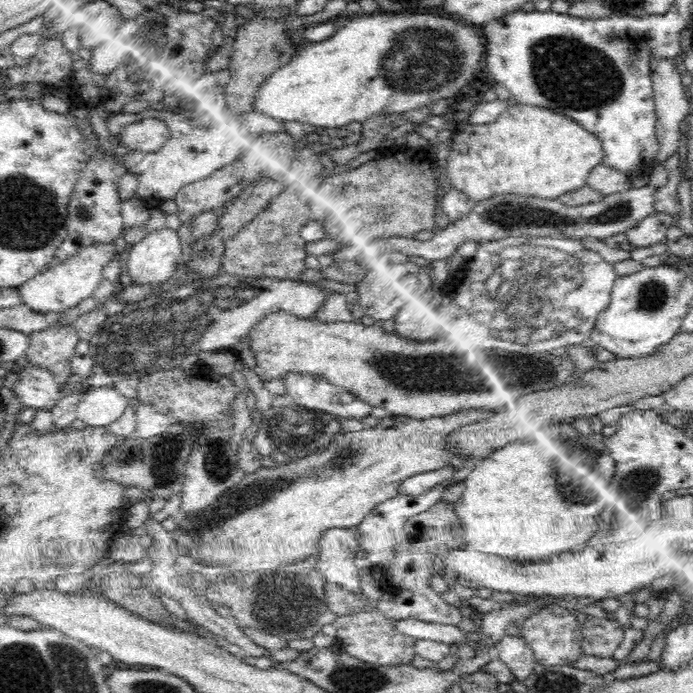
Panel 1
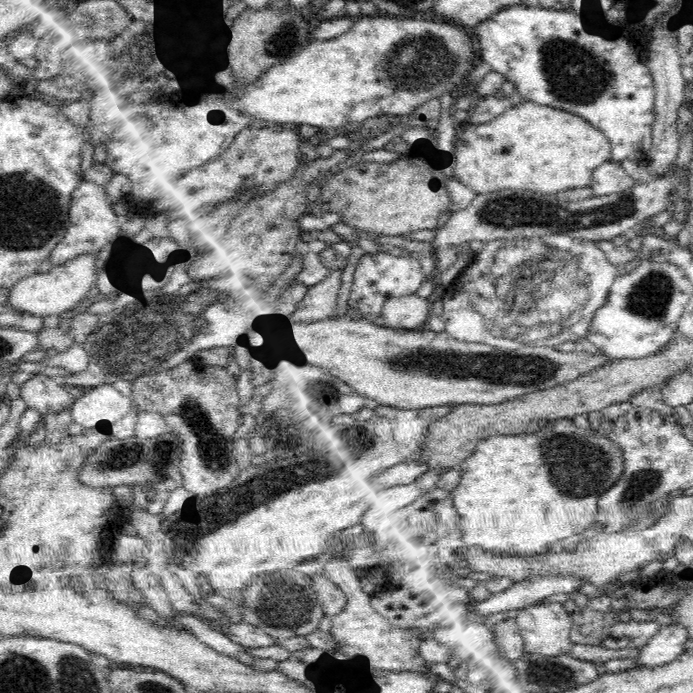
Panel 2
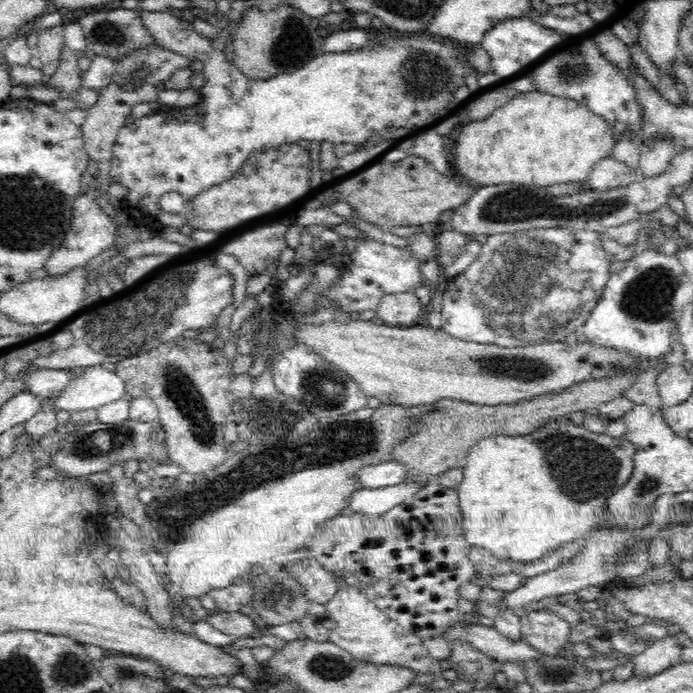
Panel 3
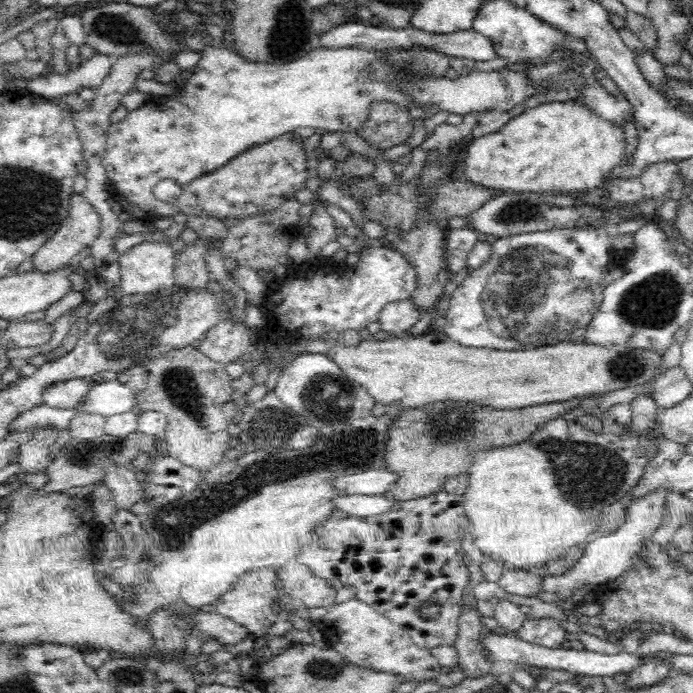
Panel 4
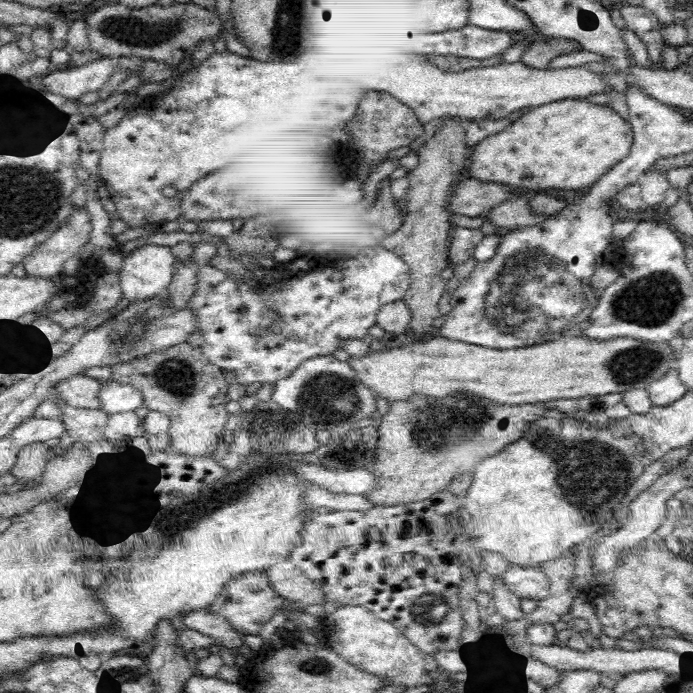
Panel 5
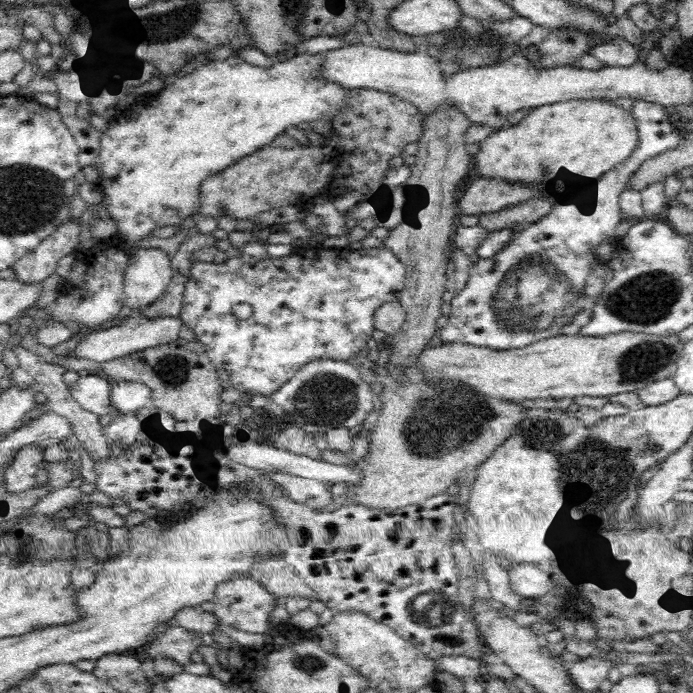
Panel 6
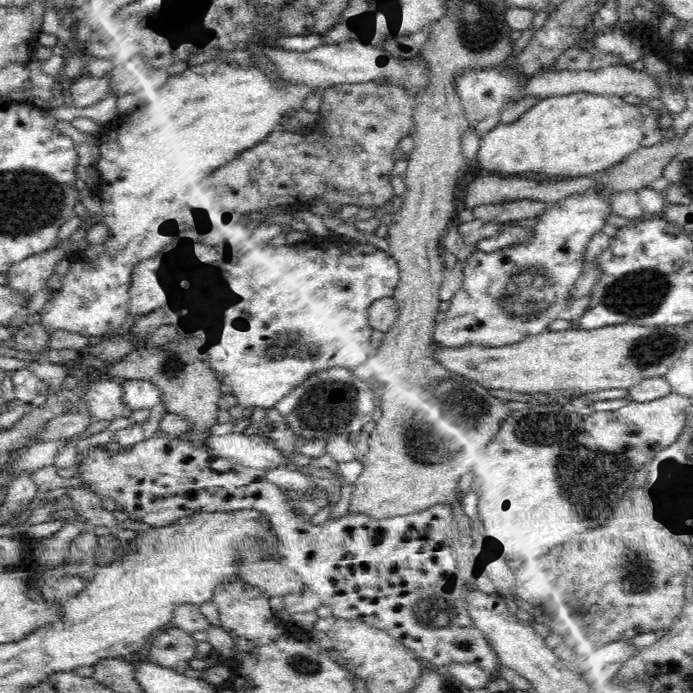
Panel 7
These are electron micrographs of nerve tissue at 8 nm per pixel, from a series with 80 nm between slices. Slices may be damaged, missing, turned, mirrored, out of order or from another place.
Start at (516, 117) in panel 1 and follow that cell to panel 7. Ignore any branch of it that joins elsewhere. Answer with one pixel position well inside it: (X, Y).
(576, 136)

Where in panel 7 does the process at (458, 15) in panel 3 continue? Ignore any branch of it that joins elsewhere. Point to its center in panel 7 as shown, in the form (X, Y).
(410, 13)

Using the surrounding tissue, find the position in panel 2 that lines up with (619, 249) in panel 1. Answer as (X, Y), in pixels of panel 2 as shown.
(620, 248)

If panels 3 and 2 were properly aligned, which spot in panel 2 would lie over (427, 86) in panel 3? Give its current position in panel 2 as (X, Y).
(418, 71)

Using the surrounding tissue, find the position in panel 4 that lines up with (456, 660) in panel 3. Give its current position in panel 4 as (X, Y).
(458, 664)

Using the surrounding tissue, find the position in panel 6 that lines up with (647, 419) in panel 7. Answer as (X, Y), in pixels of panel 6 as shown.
(650, 423)

